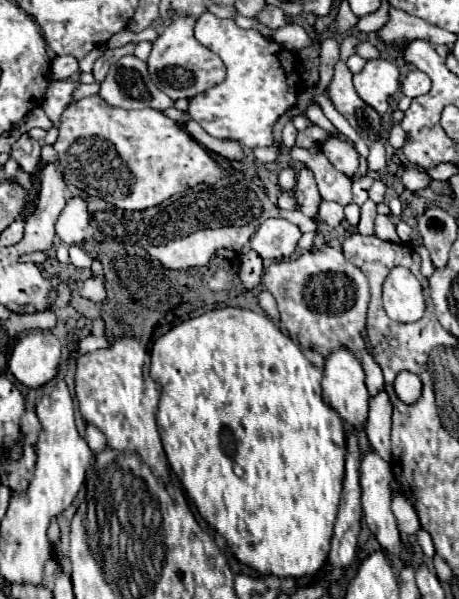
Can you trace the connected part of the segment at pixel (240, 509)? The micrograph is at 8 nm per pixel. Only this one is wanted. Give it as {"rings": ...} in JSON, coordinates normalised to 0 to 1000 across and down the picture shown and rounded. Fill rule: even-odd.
{"rings":[[[527,489],[527,514],[497,509],[477,511],[464,519],[442,523],[438,529],[412,533],[403,539],[390,539],[359,559],[351,559],[333,579],[329,579],[329,629],[351,639],[351,669],[342,686],[342,706],[351,736],[373,783],[390,796],[394,810],[403,813],[412,833],[425,840],[438,863],[473,883],[486,900],[495,903],[499,917],[512,923],[512,930],[560,950],[573,960],[599,960],[599,963],[682,963],[704,947],[721,907],[721,886],[734,866],[734,850],[743,836],[743,816],[747,816],[747,796],[752,796],[752,716],[739,693],[704,673],[699,663],[699,619],[682,613],[656,589],[656,583],[608,553],[608,546],[590,536],[580,523],[562,509],[556,489]],[[508,773],[521,773],[529,780],[529,796],[516,796],[508,790]]]}

